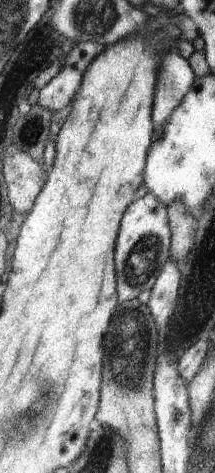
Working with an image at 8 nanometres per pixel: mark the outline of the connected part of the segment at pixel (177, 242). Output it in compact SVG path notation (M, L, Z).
M175 203L170 207L166 207L169 213L169 227L171 232L170 254L174 261L178 262L178 266L181 266L181 262L188 256L190 252L193 236L196 228L195 220L185 211L185 208Z

